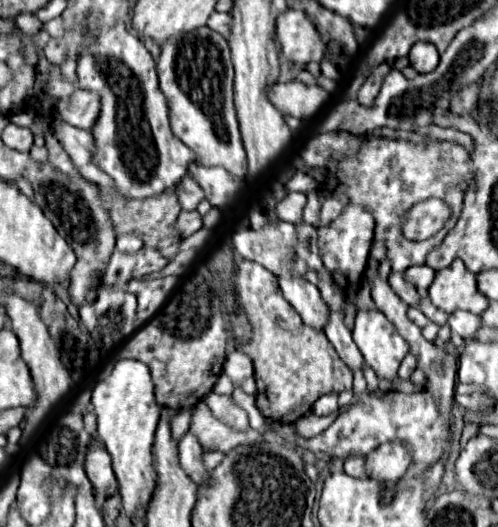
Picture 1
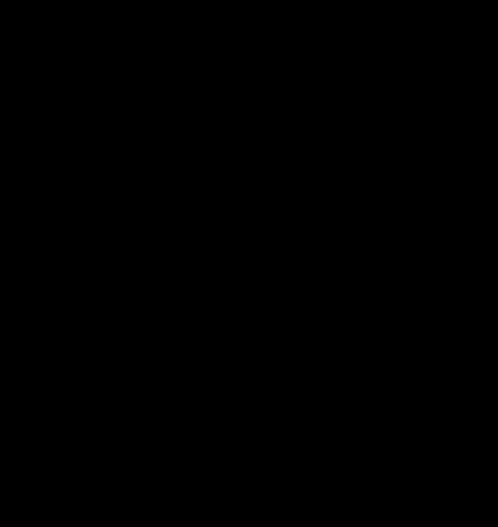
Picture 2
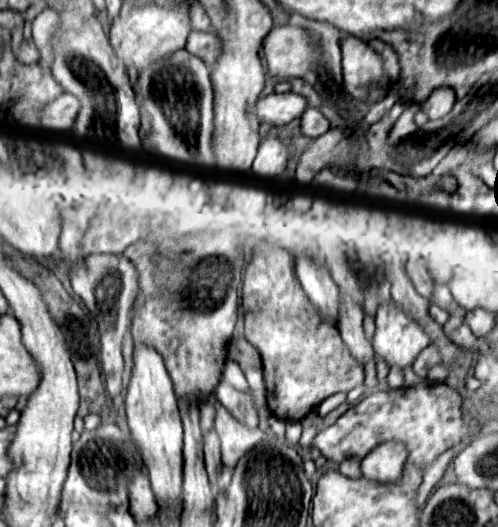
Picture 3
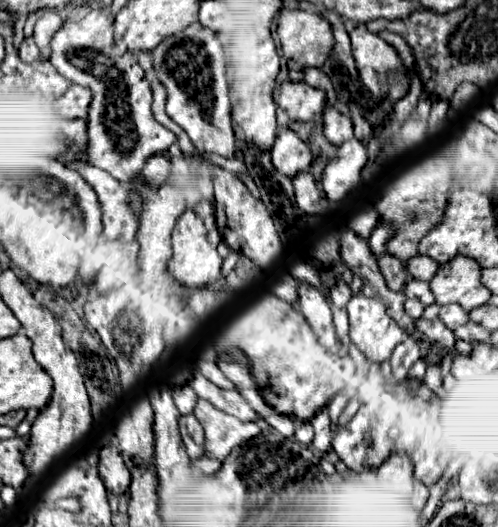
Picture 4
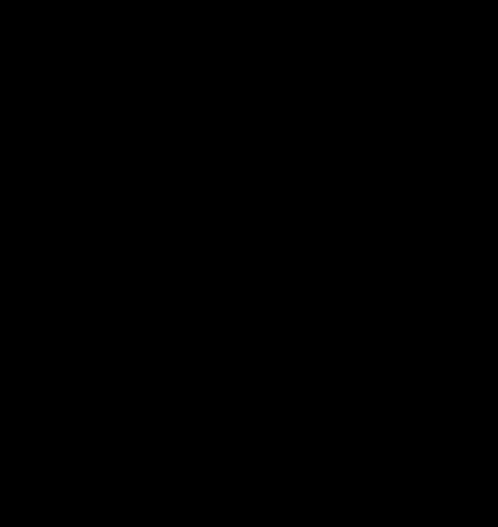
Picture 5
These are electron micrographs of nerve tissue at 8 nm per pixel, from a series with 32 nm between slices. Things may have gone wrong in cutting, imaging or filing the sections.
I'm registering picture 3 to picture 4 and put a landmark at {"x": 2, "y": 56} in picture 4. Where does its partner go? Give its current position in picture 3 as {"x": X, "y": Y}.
{"x": 1, "y": 57}

